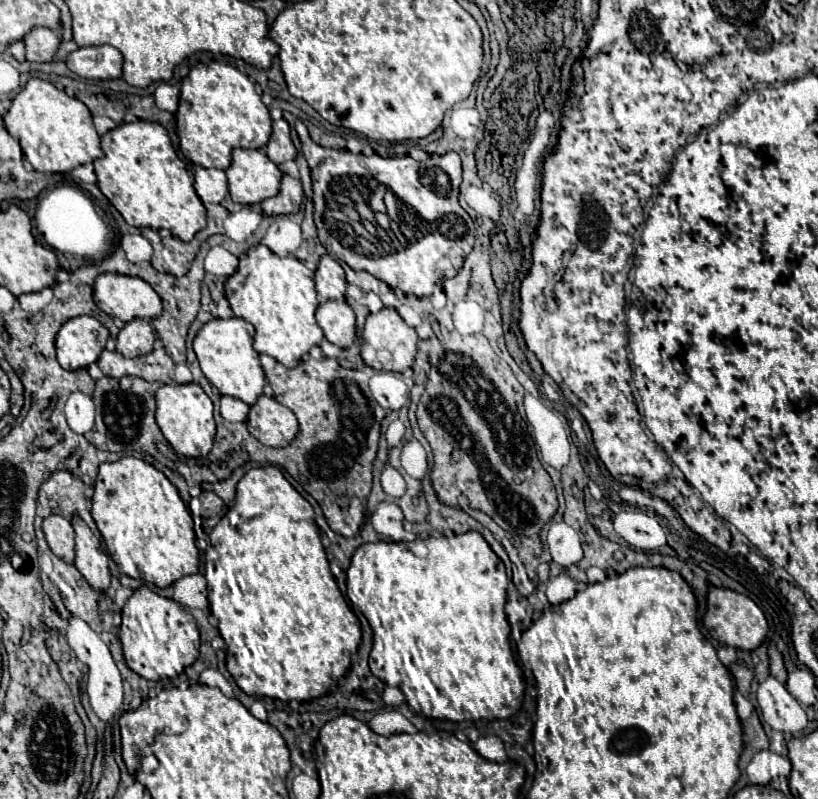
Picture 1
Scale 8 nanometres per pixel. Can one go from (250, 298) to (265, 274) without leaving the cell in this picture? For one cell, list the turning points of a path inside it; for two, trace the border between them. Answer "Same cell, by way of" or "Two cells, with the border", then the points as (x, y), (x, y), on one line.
Same cell, by way of (250, 287)

